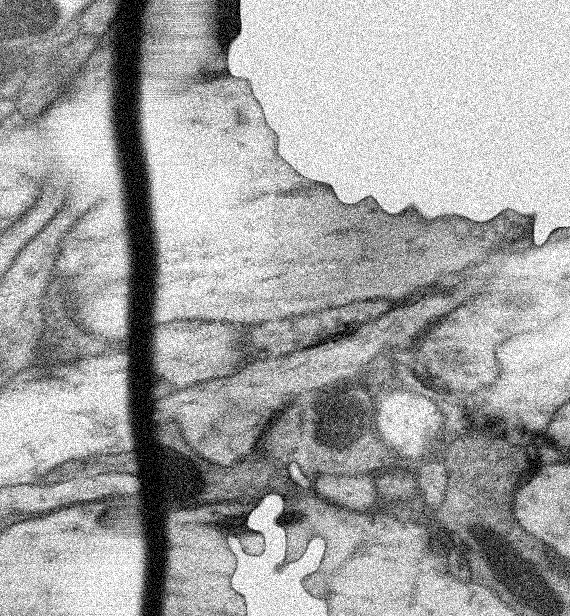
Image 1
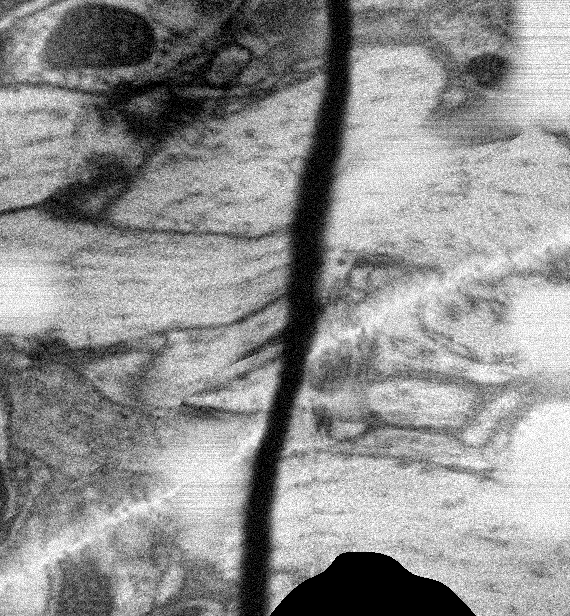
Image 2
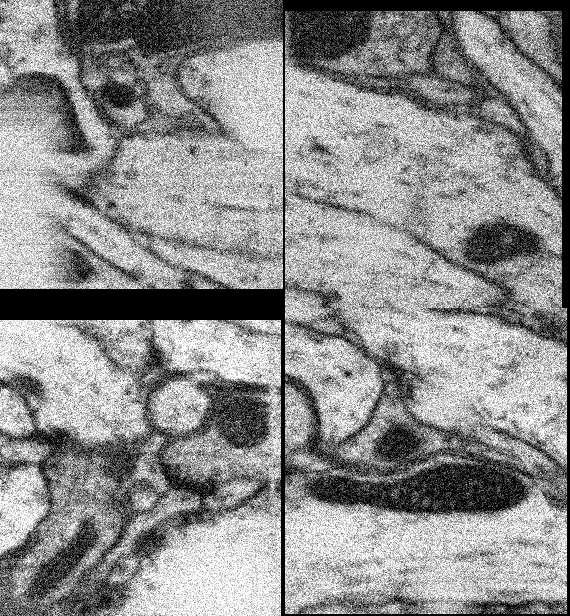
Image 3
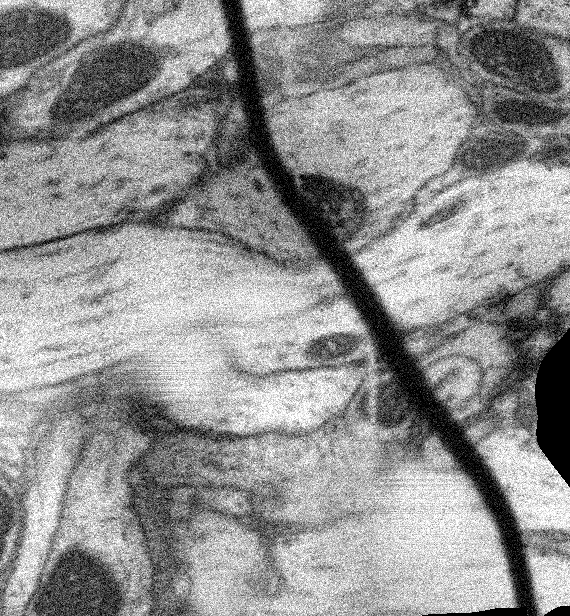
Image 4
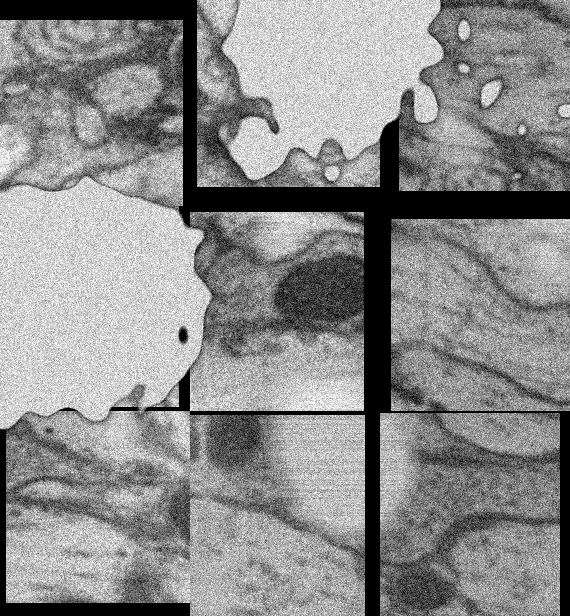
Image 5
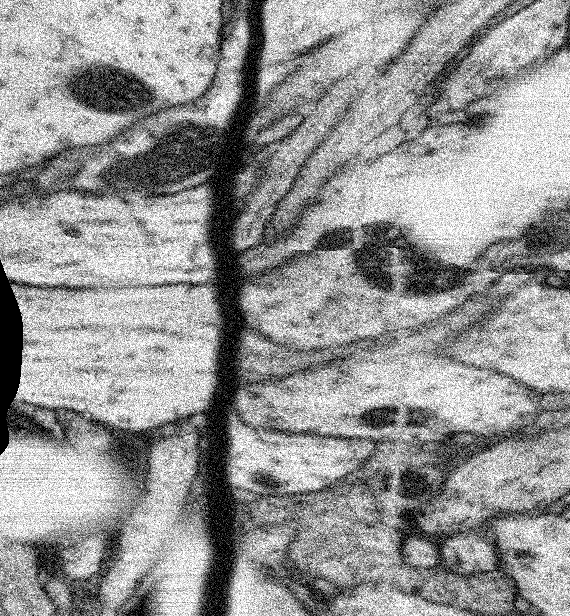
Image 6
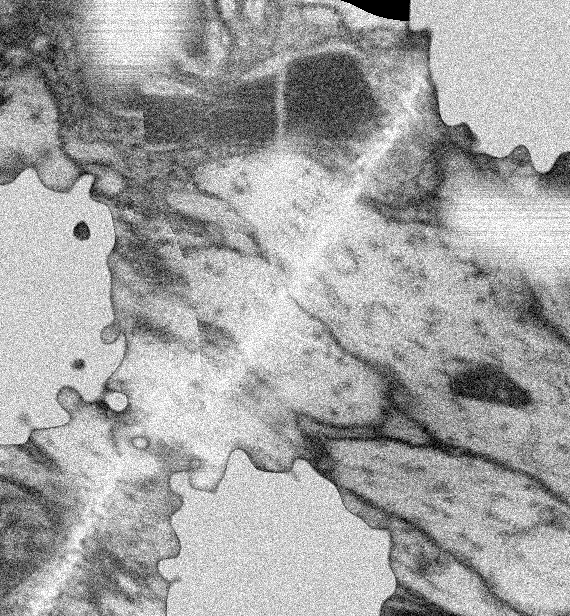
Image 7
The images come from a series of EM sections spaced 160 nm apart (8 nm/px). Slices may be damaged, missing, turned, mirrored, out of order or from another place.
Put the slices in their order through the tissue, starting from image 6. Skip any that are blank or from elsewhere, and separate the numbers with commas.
6, 4, 2, 5, 1, 3, 7

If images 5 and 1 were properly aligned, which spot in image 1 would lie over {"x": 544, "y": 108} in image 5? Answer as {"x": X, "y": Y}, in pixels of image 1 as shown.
{"x": 358, "y": 282}

